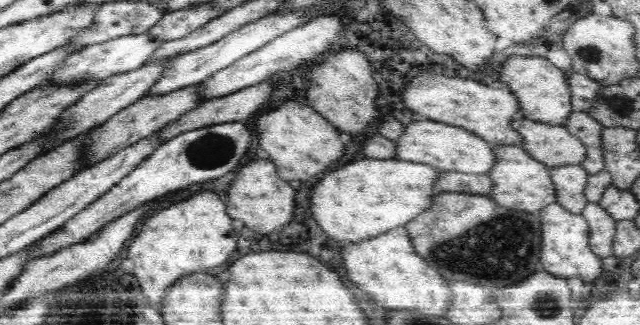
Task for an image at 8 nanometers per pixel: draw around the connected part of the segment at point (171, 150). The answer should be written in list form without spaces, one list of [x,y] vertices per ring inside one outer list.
[[[236,121],[191,130],[160,144],[160,148],[154,149],[148,158],[138,163],[116,183],[116,186],[112,186],[110,190],[100,195],[100,198],[90,202],[84,210],[78,211],[56,230],[46,234],[45,238],[34,243],[25,256],[29,260],[38,260],[40,257],[54,254],[69,244],[88,238],[112,220],[120,218],[144,203],[164,197],[178,189],[194,184],[207,184],[213,179],[219,179],[224,174],[232,172],[244,160],[252,136],[254,136],[252,130],[243,121]]]

